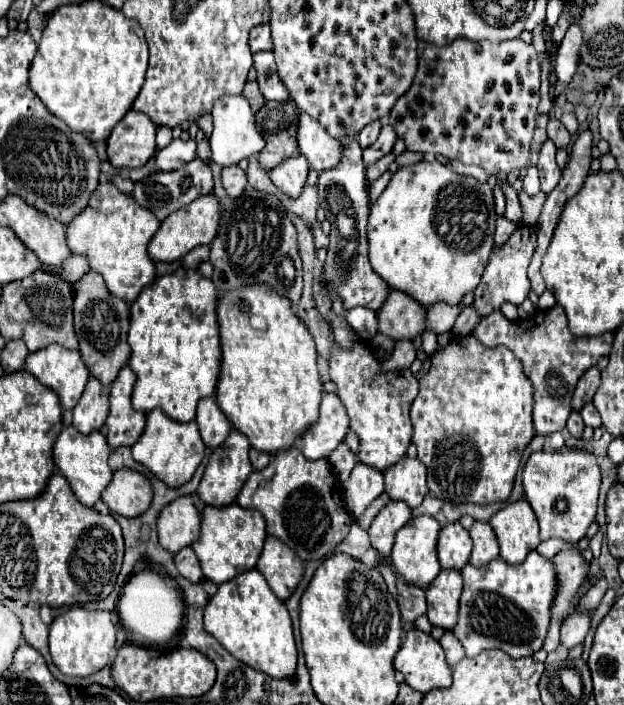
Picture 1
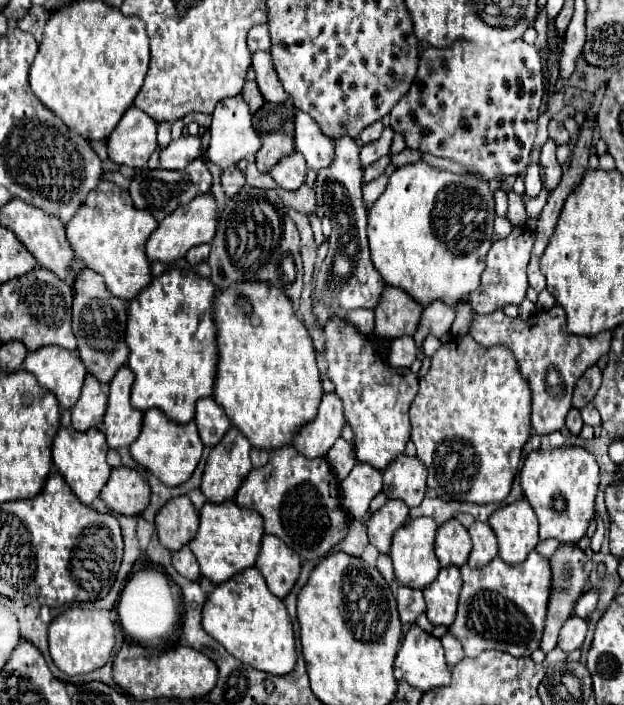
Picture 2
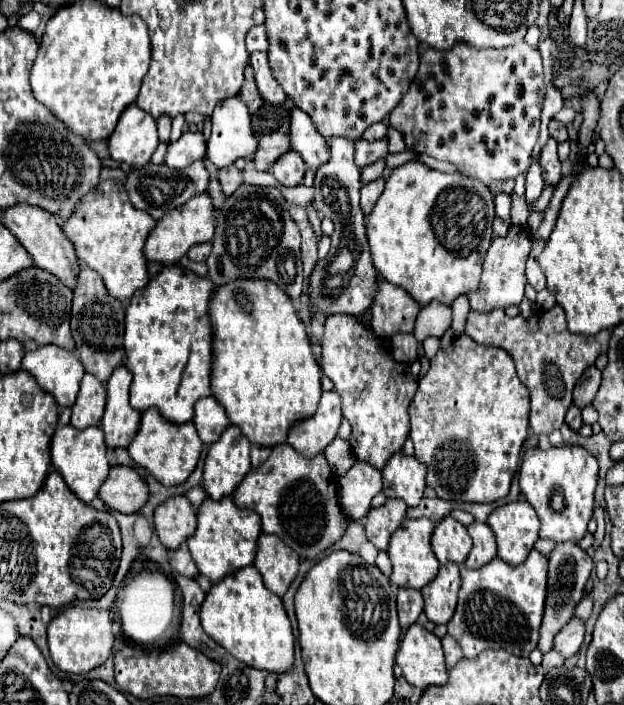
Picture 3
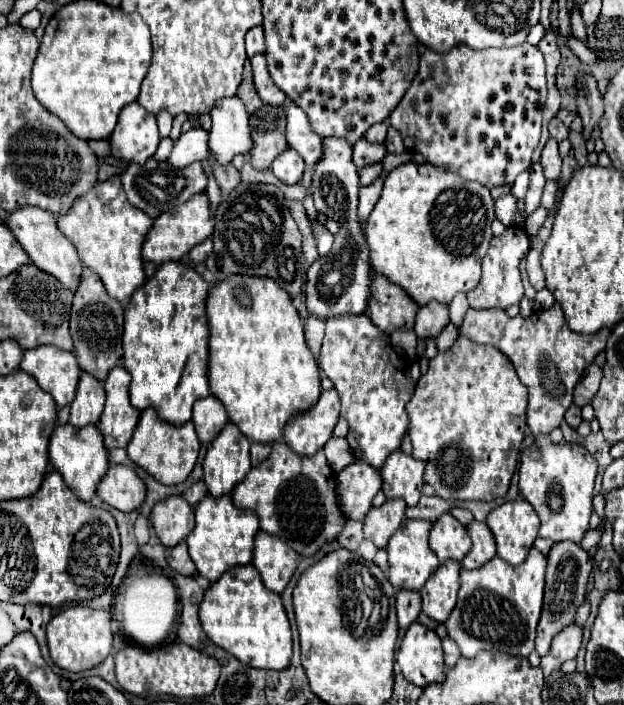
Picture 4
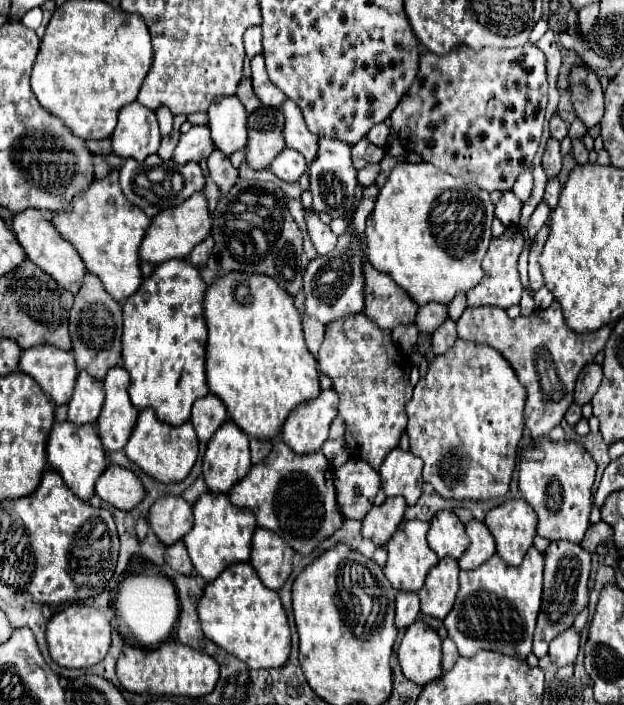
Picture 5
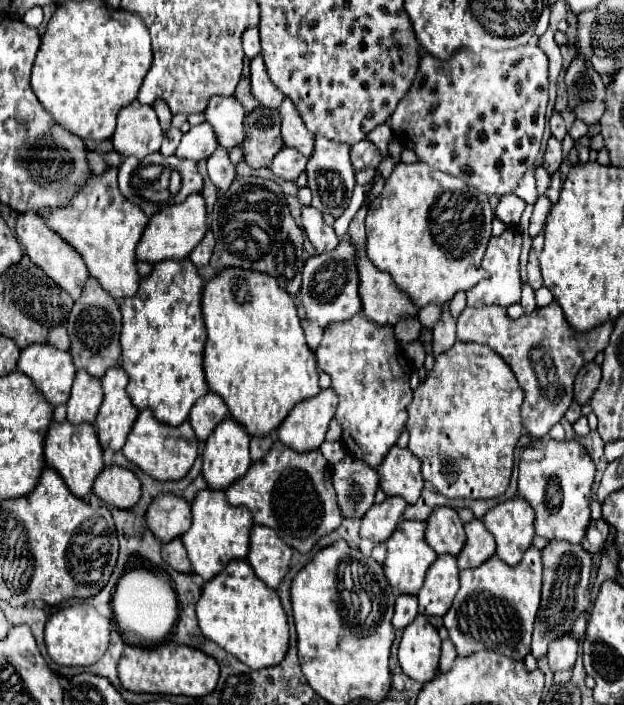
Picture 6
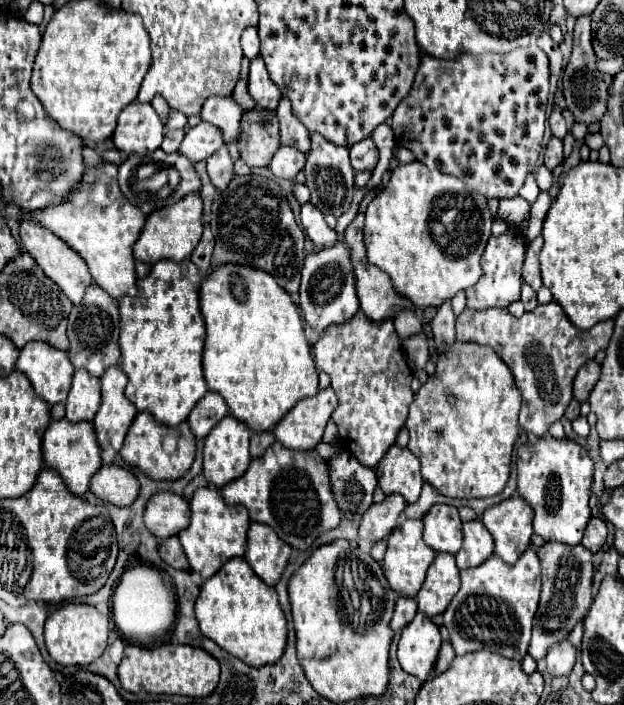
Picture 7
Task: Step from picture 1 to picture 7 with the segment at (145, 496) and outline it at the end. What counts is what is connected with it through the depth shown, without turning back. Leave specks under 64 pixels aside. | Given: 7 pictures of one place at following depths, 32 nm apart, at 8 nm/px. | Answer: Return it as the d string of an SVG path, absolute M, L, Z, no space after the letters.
M104 464L92 478L90 492L114 506L130 506L138 498L140 484L136 476L122 466Z

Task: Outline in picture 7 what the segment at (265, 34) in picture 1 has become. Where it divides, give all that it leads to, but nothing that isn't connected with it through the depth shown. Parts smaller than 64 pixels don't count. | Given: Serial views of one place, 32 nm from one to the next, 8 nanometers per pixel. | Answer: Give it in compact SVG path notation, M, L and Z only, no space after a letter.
M246 28L242 32L242 50L244 50L244 56L250 60L260 54L260 42L258 42L256 28Z

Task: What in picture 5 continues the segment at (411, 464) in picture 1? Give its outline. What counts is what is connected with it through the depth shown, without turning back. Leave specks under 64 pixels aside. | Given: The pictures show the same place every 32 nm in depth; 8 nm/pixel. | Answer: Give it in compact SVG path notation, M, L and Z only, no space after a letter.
M400 448L392 450L380 472L382 490L386 496L402 496L408 506L414 506L422 494L422 460Z

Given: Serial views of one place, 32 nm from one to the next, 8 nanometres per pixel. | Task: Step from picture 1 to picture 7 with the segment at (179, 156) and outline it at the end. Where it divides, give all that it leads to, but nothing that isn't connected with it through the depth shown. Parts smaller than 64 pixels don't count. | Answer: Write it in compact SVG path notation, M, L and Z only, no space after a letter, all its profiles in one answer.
M200 122L198 126L186 132L178 152L190 158L192 162L200 162L212 156L220 146L224 146L224 142L220 140L220 134L216 132L216 128L212 128L212 124L208 122Z

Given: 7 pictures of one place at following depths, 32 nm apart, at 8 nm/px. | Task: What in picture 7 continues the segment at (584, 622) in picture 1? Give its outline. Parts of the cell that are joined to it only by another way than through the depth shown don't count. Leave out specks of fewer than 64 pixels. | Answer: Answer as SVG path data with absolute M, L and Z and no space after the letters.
M562 640L558 644L554 644L548 654L546 654L546 662L548 662L548 672L552 676L562 676L562 674L570 674L572 666L576 662L576 648L570 640Z

